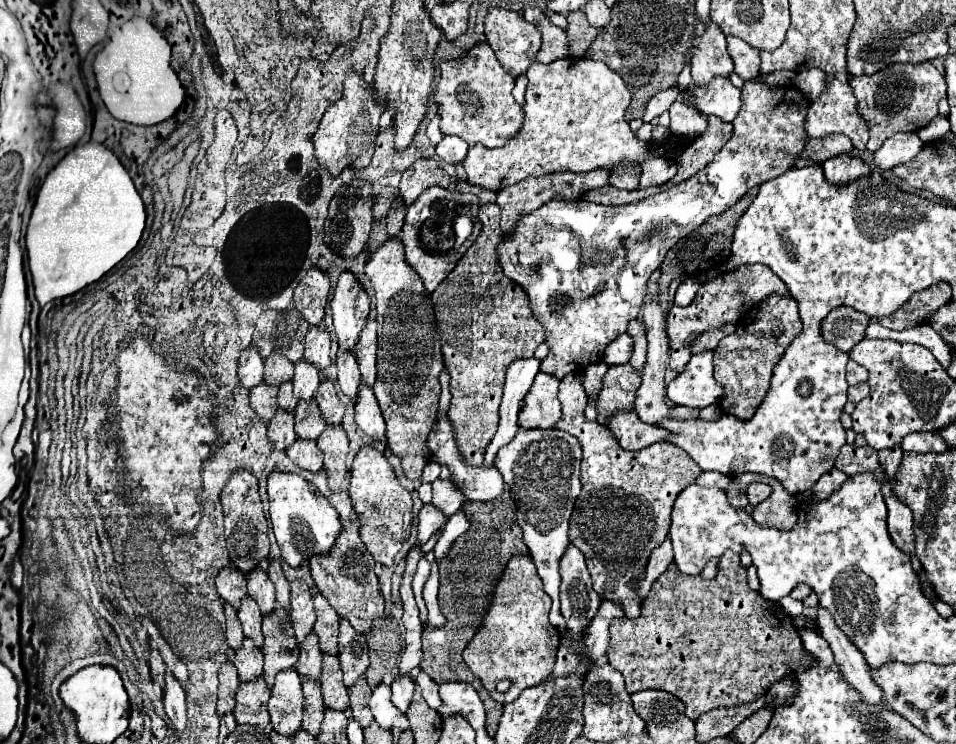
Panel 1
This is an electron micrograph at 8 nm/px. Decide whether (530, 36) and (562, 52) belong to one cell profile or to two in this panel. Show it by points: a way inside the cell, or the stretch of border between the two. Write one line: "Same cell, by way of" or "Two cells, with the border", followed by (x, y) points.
Two cells, with the border (523, 15), (524, 19), (535, 25), (542, 34), (542, 46), (536, 55), (536, 60)

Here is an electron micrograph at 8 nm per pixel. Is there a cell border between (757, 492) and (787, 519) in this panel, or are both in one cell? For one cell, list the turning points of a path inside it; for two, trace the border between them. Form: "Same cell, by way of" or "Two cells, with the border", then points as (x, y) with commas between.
Two cells, with the border (754, 506), (762, 503), (762, 501), (768, 499), (768, 497), (772, 494), (770, 485), (764, 482), (758, 482)

